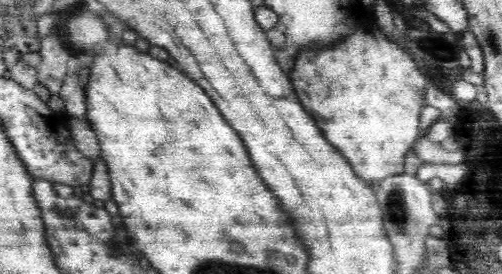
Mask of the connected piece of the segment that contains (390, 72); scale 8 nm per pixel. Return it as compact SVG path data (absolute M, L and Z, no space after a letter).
M355 27L351 31L355 33L323 51L311 51L309 46L305 47L307 51L299 48L291 83L299 93L303 109L307 113L311 111L311 117L315 117L323 135L350 161L354 172L371 183L405 171L405 155L417 139L421 108L426 106L423 93L428 79L417 69L413 56L403 53L403 49L385 39L378 27Z

